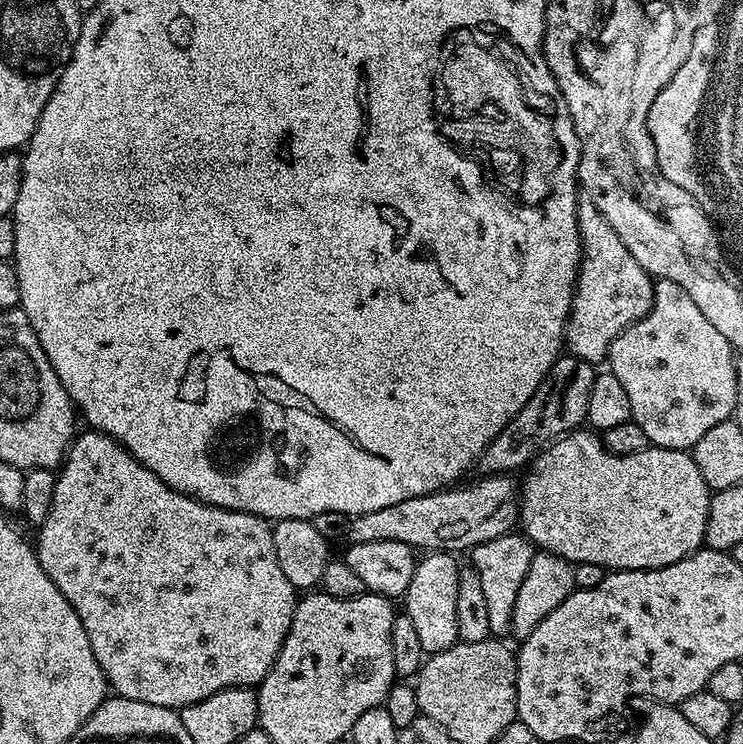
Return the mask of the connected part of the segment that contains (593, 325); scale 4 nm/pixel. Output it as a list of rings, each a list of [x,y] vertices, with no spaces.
[[[620,240],[612,246],[616,256],[616,282],[613,284],[582,284],[576,281],[576,294],[572,298],[572,313],[568,316],[568,327],[566,329],[566,348],[571,355],[580,360],[589,362],[603,361],[608,354],[608,348],[613,338],[622,330],[628,329],[630,325],[648,315],[654,302],[656,285],[653,277],[649,276],[638,262],[634,262],[634,254],[624,250],[624,244]]]

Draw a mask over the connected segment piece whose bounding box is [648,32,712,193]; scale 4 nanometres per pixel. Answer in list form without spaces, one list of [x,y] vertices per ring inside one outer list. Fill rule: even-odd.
[[[712,32],[708,36],[700,36],[700,44],[696,48],[703,51],[696,52],[696,56],[689,56],[686,62],[677,71],[662,95],[664,104],[664,121],[661,124],[649,123],[648,133],[653,139],[653,150],[656,151],[656,166],[659,175],[664,175],[673,188],[680,188],[684,192],[693,192],[696,189],[696,172],[692,170],[692,143],[690,143],[690,122],[696,115],[696,104],[699,104],[700,93],[704,90],[705,77],[708,77],[710,55],[704,49],[712,48]]]

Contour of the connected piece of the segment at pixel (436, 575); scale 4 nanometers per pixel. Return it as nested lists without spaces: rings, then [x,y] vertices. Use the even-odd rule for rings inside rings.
[[[433,552],[417,563],[414,578],[402,597],[406,615],[414,622],[414,631],[422,642],[425,654],[441,652],[460,640],[458,634],[458,578],[462,568],[456,565],[457,557],[447,552]]]

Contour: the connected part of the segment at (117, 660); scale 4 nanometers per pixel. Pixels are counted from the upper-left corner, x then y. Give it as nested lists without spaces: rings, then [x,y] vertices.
[[[84,430],[72,441],[63,459],[56,477],[50,514],[46,514],[46,522],[39,525],[38,532],[40,541],[35,541],[34,551],[42,570],[46,570],[46,578],[50,578],[50,582],[62,590],[70,606],[74,606],[78,618],[82,618],[86,638],[90,638],[90,646],[94,650],[94,658],[98,658],[98,666],[102,666],[109,689],[115,695],[138,702],[150,702],[150,706],[179,710],[194,702],[202,702],[202,698],[210,698],[210,694],[218,694],[227,688],[259,686],[274,666],[296,613],[298,590],[290,578],[282,574],[282,566],[278,566],[278,554],[274,554],[272,524],[261,516],[215,508],[195,500],[193,496],[187,496],[185,492],[176,492],[166,486],[158,474],[139,464],[114,437],[104,432]]]

